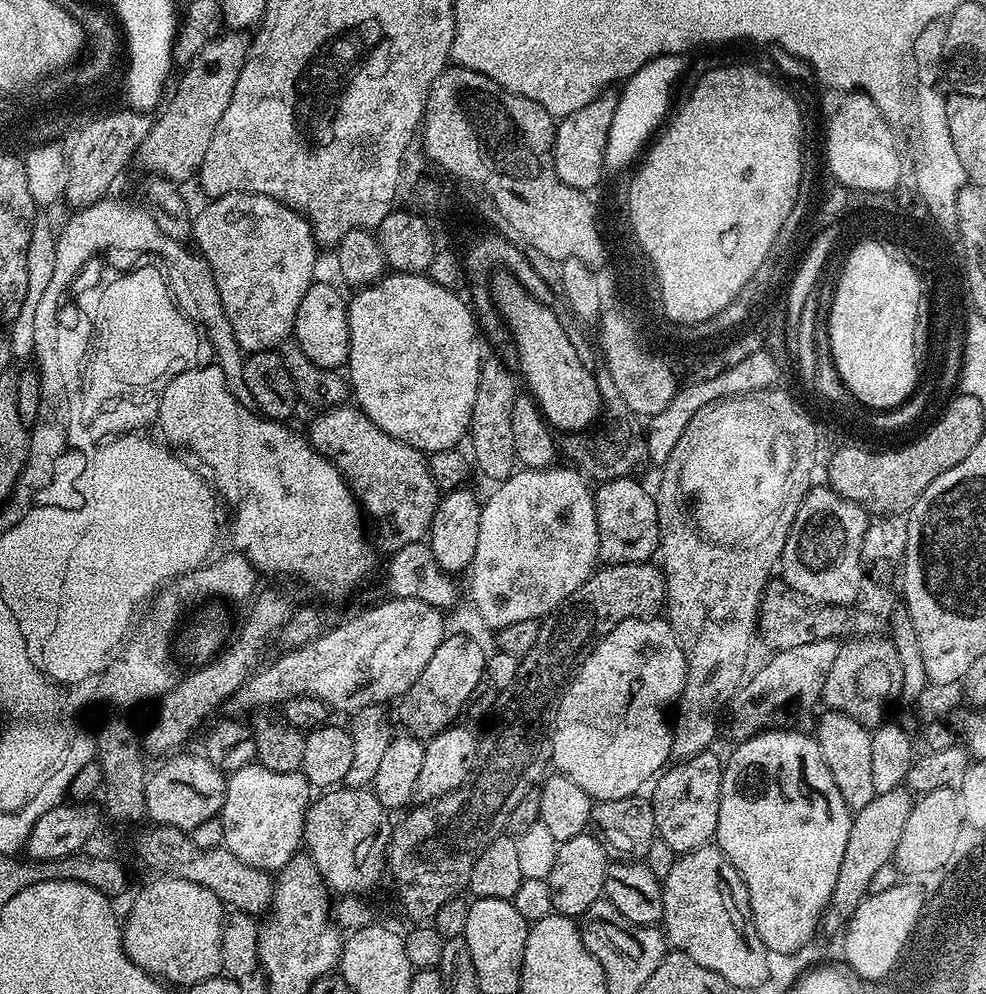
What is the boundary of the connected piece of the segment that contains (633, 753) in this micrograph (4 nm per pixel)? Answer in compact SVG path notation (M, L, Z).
M649 618L646 620L623 620L618 622L618 626L614 626L614 630L610 630L610 634L606 634L606 638L602 638L598 642L596 649L590 655L584 657L580 667L576 670L576 675L572 677L564 695L560 697L560 705L553 717L550 729L550 760L555 771L561 776L570 778L570 782L574 782L574 786L582 786L582 790L586 790L586 794L592 797L593 801L613 800L614 798L637 795L641 791L640 787L648 779L651 781L669 763L672 756L674 728L670 723L670 716L668 720L668 716L664 711L671 704L673 707L680 697L684 695L684 686L687 682L688 663L678 646L678 638L674 634L674 630L668 625L667 619Z

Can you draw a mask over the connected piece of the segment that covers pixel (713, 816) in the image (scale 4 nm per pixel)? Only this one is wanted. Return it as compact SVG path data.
M715 751L699 752L696 756L690 756L679 761L677 768L668 766L659 773L655 781L656 789L650 793L654 818L656 819L656 831L659 839L665 840L678 854L692 852L696 848L703 848L713 843L718 826L718 806L720 805L724 791L722 790L722 778L724 777L724 764L715 756Z

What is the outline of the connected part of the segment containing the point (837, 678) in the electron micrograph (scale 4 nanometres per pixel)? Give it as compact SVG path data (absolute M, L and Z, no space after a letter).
M873 634L863 638L852 638L841 643L836 650L834 666L826 674L826 682L819 692L819 699L824 699L824 708L846 714L859 724L876 726L885 719L888 707L901 699L903 686L902 665L895 652L891 639Z

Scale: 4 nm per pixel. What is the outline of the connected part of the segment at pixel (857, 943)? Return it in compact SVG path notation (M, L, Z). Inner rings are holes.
M896 888L883 896L865 896L858 910L854 910L851 920L842 932L842 948L848 951L848 956L851 956L856 968L865 976L879 976L882 972L888 971L889 965L900 950L900 945L908 935L919 903L920 895L912 888Z

